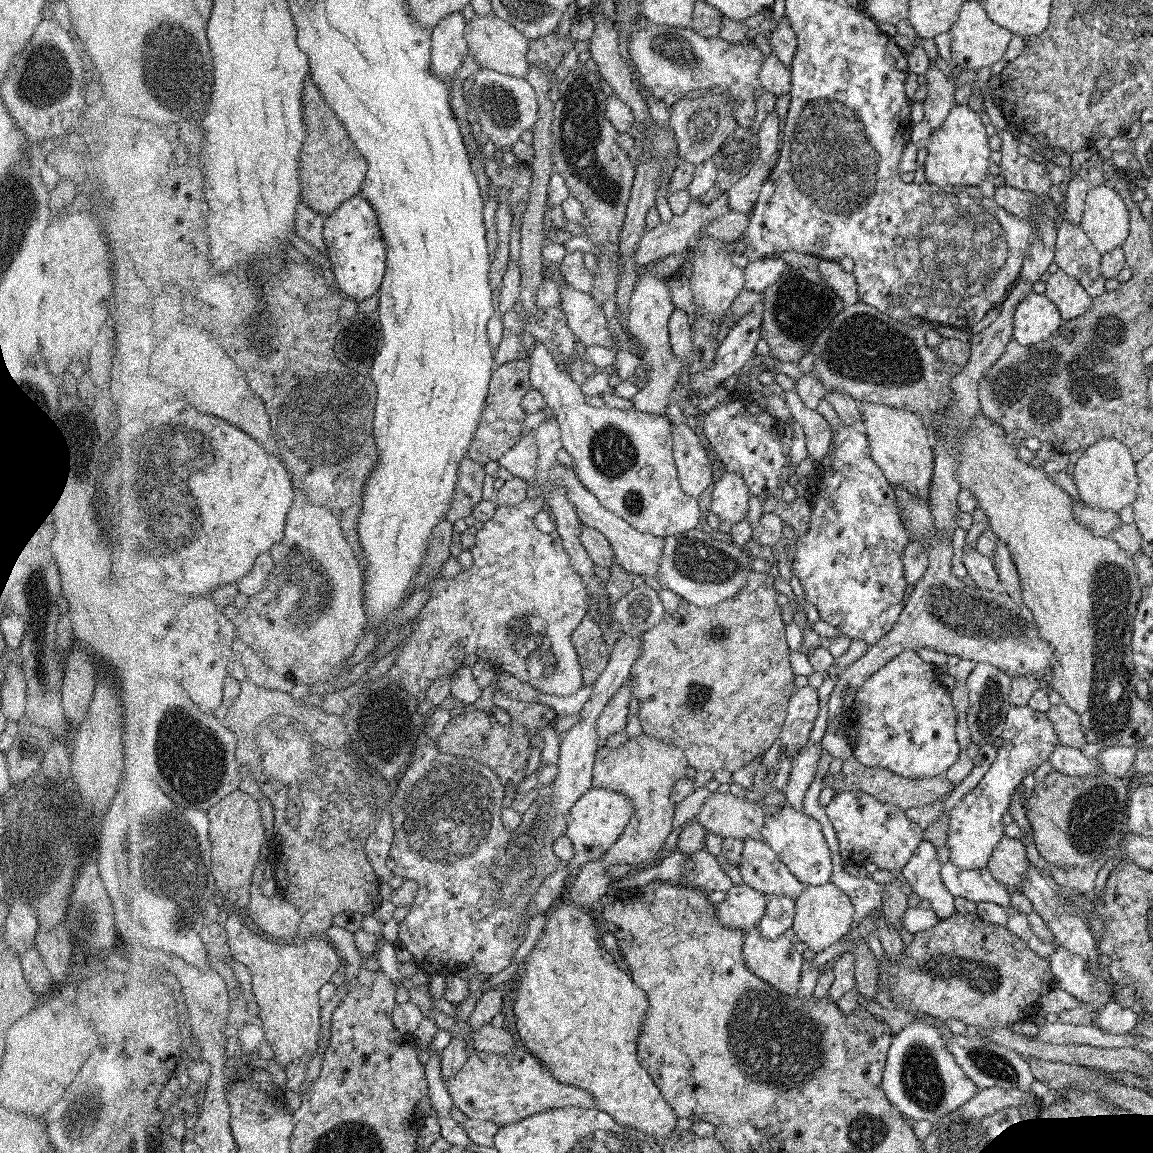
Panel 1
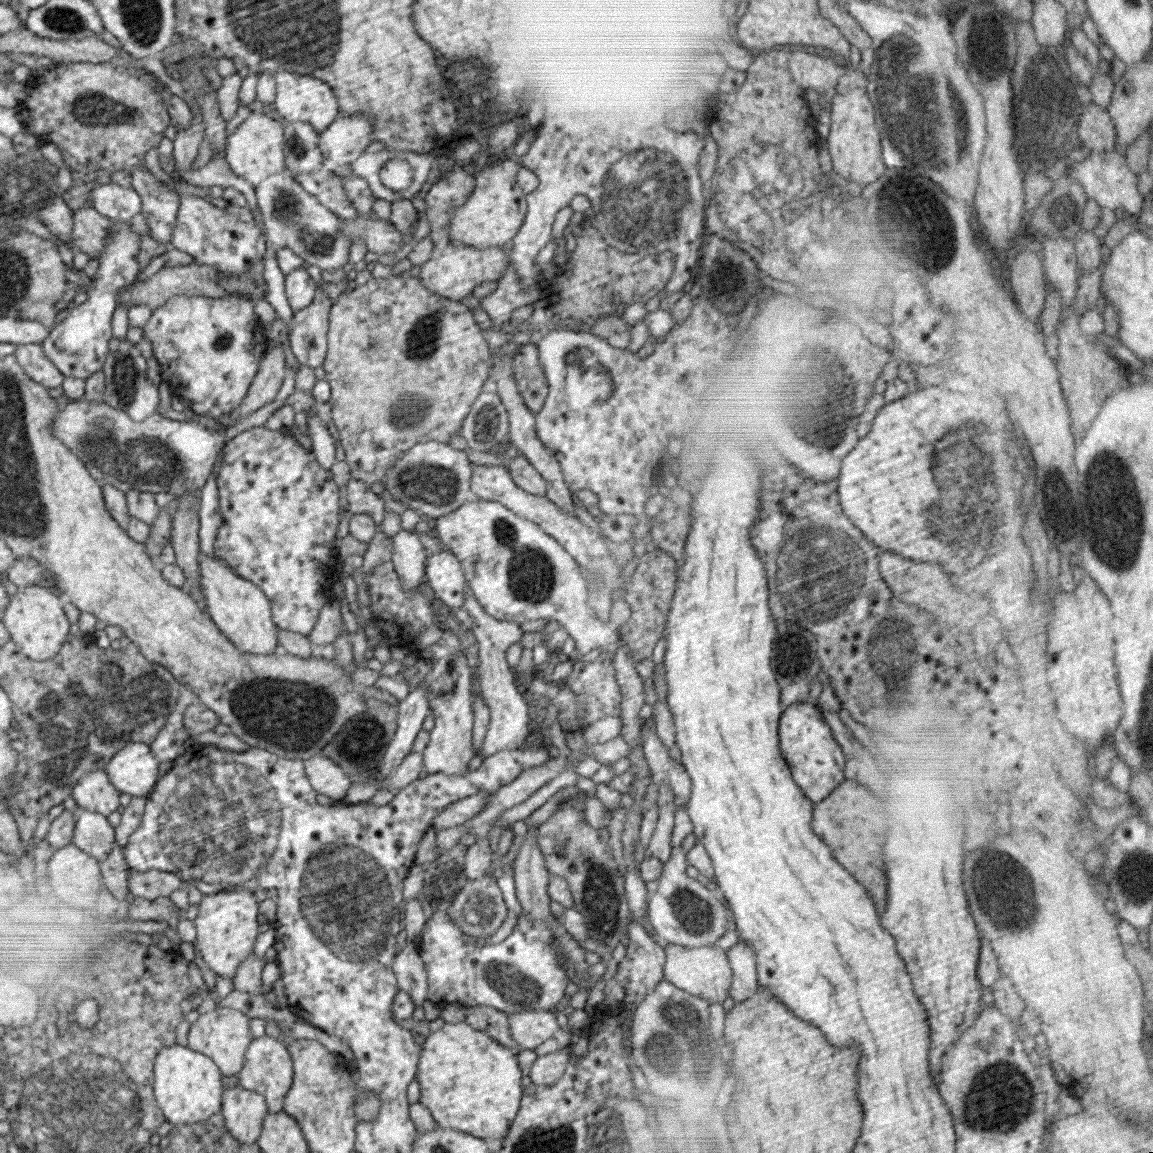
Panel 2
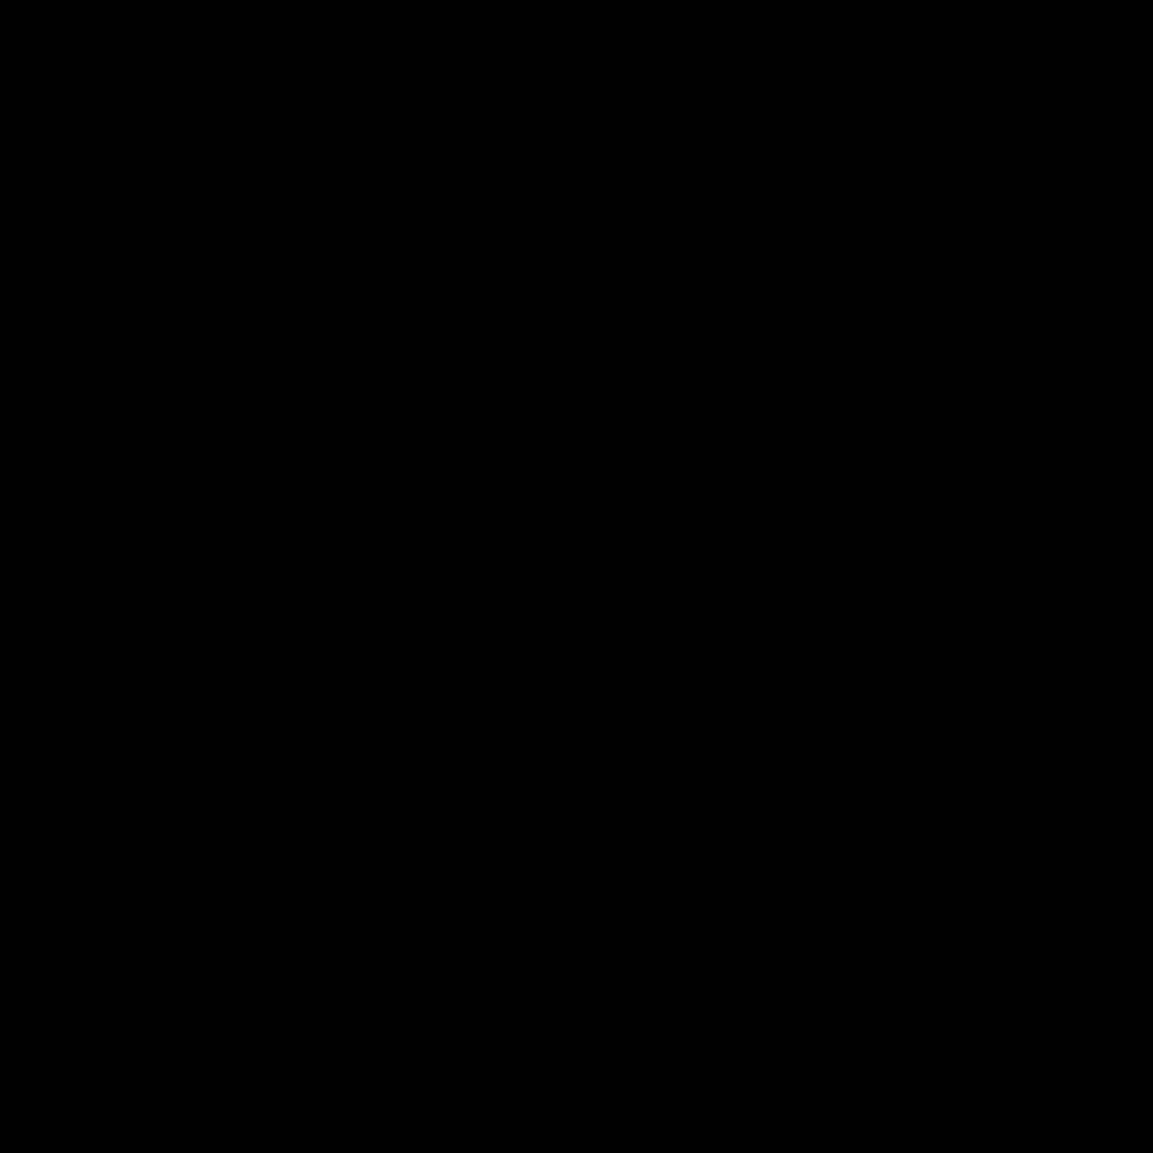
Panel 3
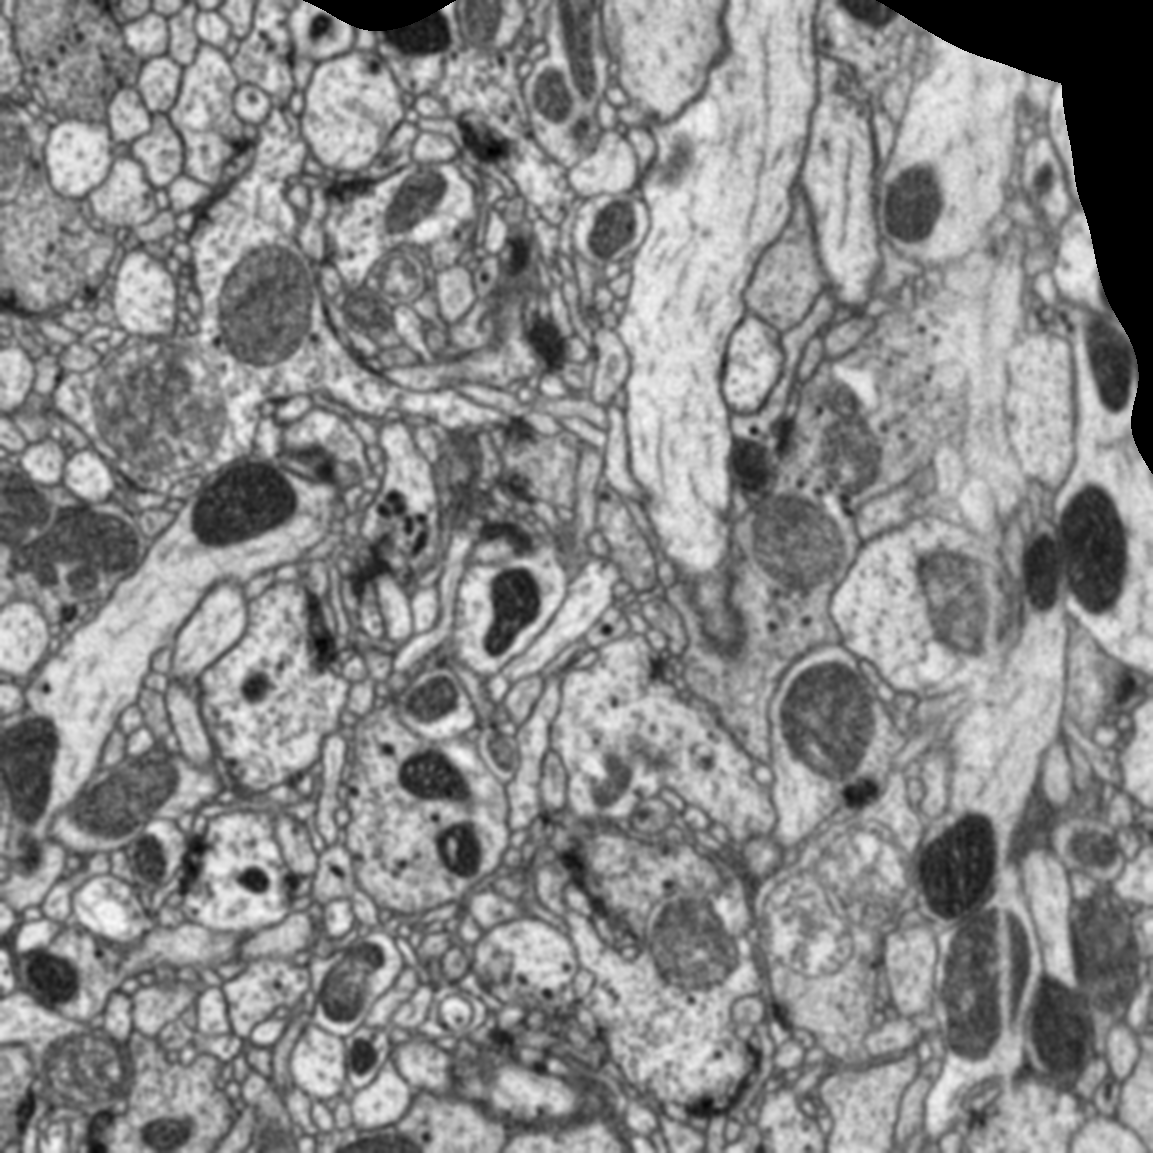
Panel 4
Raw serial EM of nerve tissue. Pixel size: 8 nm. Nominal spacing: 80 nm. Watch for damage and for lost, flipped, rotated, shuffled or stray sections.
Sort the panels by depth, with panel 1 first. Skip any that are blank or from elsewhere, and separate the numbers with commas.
1, 2, 4

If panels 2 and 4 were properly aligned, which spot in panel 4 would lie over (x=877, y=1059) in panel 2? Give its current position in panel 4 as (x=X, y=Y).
(x=757, y=53)

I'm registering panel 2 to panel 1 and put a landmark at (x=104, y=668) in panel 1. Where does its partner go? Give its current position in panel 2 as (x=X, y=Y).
(x=1001, y=298)

